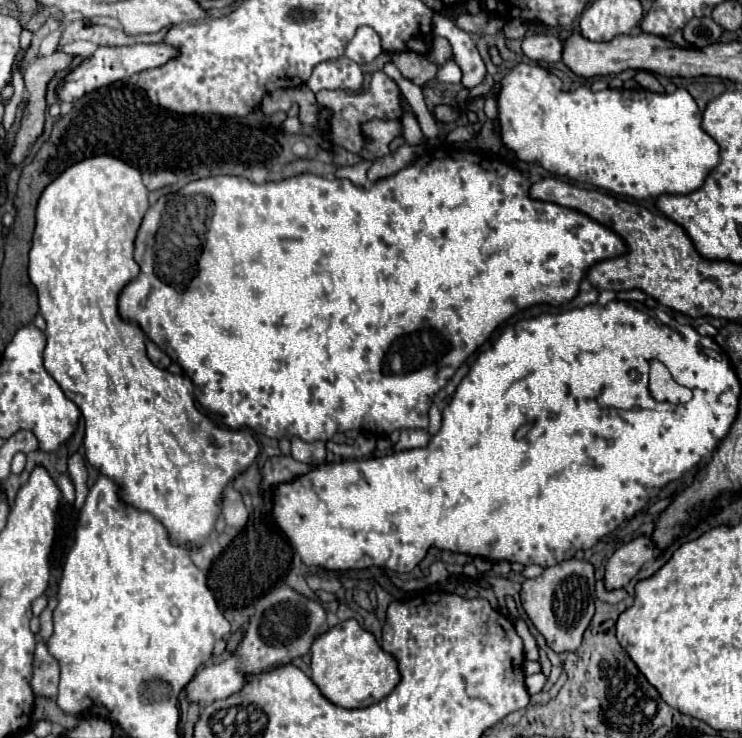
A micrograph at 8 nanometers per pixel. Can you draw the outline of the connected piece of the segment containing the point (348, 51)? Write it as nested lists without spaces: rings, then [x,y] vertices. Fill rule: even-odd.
[[[359,28],[355,38],[347,44],[345,48],[345,56],[355,60],[357,64],[369,64],[373,62],[379,54],[383,52],[381,48],[381,38],[373,28]]]

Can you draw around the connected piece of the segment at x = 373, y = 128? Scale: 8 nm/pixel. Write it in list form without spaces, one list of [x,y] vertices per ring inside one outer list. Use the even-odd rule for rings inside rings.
[[[371,120],[367,124],[361,126],[363,134],[371,140],[365,148],[363,148],[363,158],[365,160],[377,160],[381,156],[391,154],[389,144],[393,138],[397,138],[401,134],[401,122],[399,120]]]

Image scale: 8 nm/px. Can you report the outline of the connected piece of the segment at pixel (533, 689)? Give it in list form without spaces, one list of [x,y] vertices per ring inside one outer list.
[[[539,670],[537,674],[531,674],[531,676],[525,678],[525,684],[527,684],[529,694],[539,694],[543,690],[545,682],[547,682],[547,676],[543,674],[543,670]]]

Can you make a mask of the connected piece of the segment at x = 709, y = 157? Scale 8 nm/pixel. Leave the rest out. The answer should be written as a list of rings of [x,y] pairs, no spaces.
[[[519,64],[501,80],[497,104],[501,140],[521,162],[539,162],[551,174],[593,184],[635,200],[657,198],[659,194],[689,194],[697,190],[707,174],[719,164],[719,146],[703,132],[701,112],[691,94],[683,88],[677,88],[671,94],[625,88],[593,92],[589,86],[563,92],[561,80],[549,70],[535,64]]]

